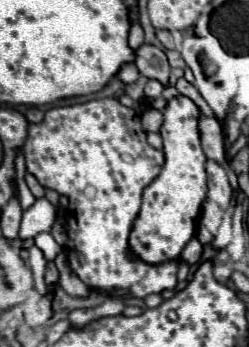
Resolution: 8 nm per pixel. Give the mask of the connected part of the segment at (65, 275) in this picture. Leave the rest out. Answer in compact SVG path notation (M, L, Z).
M63 251L59 253L59 257L55 257L55 265L59 269L59 285L73 297L85 297L89 289L83 287L79 277L75 277L75 273L71 273L71 267L67 265L67 255Z

